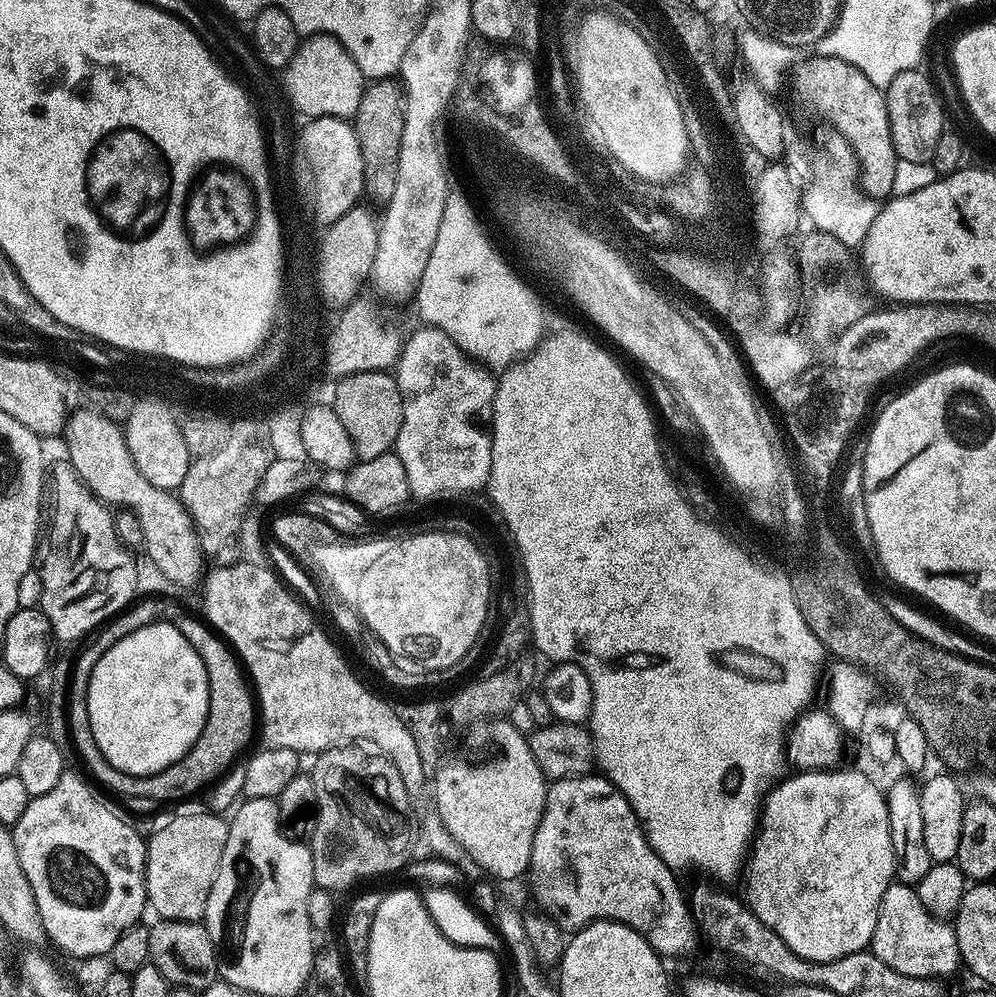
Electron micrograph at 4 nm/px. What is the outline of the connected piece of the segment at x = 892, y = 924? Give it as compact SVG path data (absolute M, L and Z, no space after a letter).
M893 882L886 894L882 894L878 926L874 926L870 950L882 958L886 966L923 980L952 976L956 967L960 968L962 964L955 927L947 919L935 916L927 909L913 885L899 882Z

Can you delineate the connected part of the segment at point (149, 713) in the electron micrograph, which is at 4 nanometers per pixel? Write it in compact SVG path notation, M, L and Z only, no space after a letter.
M161 622L142 626L134 634L121 640L113 639L108 649L92 664L92 677L88 683L86 703L89 710L90 730L98 750L111 766L126 774L149 776L166 770L182 758L198 742L202 726L206 726L208 713L208 675L202 658L186 642L175 623Z

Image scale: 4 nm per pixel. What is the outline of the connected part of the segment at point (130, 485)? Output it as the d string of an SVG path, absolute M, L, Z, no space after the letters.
M82 406L76 413L67 417L62 429L62 437L68 443L67 463L71 464L73 470L80 475L80 481L89 488L96 496L96 499L105 505L113 506L120 510L127 510L136 515L138 522L142 525L142 538L144 539L143 551L147 559L150 559L162 570L162 574L169 583L188 584L191 580L199 581L202 576L200 567L206 564L205 557L200 550L200 544L196 541L196 530L192 526L192 519L188 516L188 511L184 509L184 504L179 495L162 490L158 486L150 486L146 478L134 466L134 458L130 458L130 450L126 446L123 427L119 423L104 416L98 411L93 411L88 406Z

